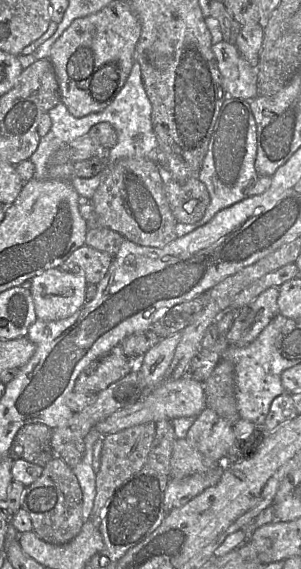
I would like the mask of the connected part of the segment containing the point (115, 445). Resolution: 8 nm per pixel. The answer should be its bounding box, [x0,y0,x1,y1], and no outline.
[90,422,156,525]

